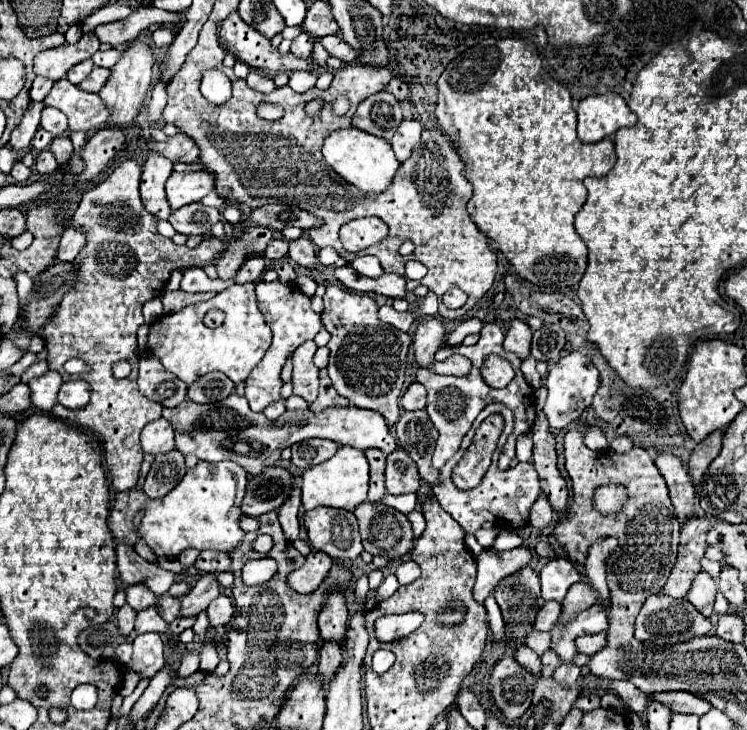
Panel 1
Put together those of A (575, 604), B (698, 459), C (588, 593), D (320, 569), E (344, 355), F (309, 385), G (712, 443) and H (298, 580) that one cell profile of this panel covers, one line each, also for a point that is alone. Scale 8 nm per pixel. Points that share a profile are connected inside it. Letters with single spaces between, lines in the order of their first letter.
A C
B G
D H
E
F

